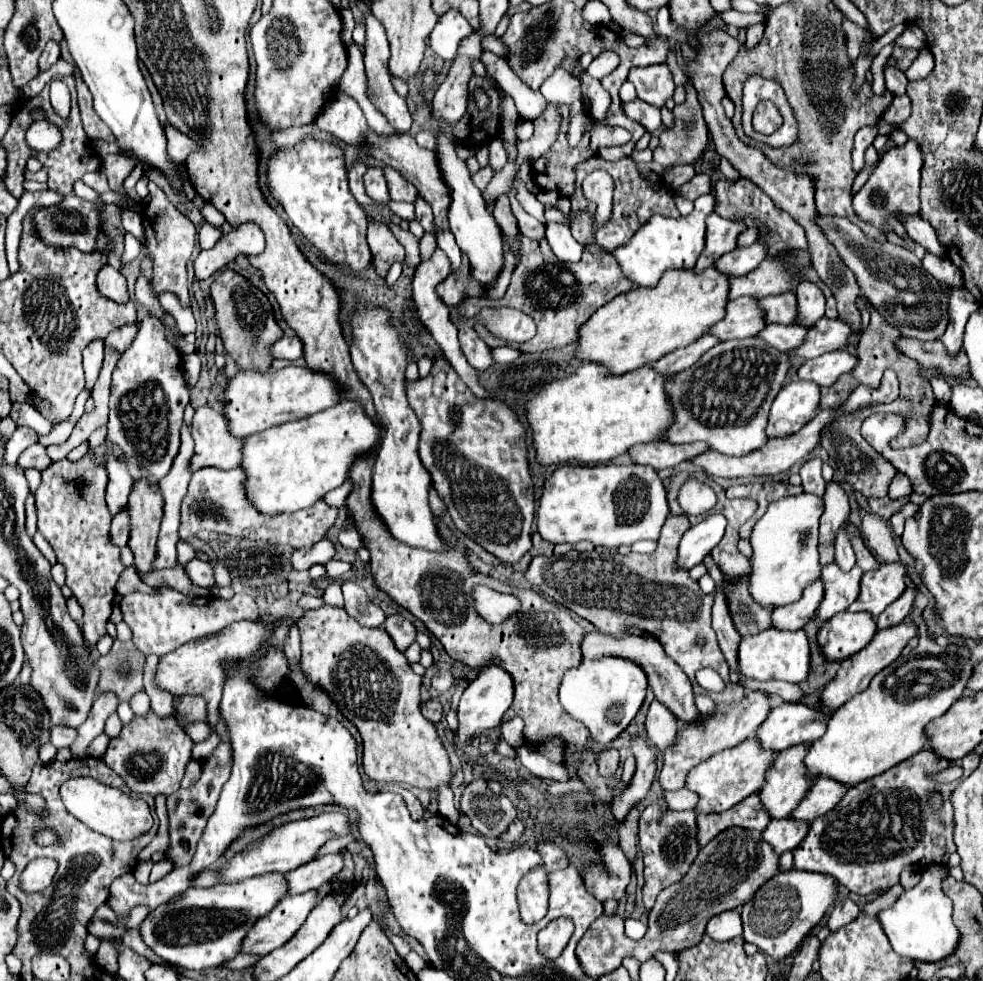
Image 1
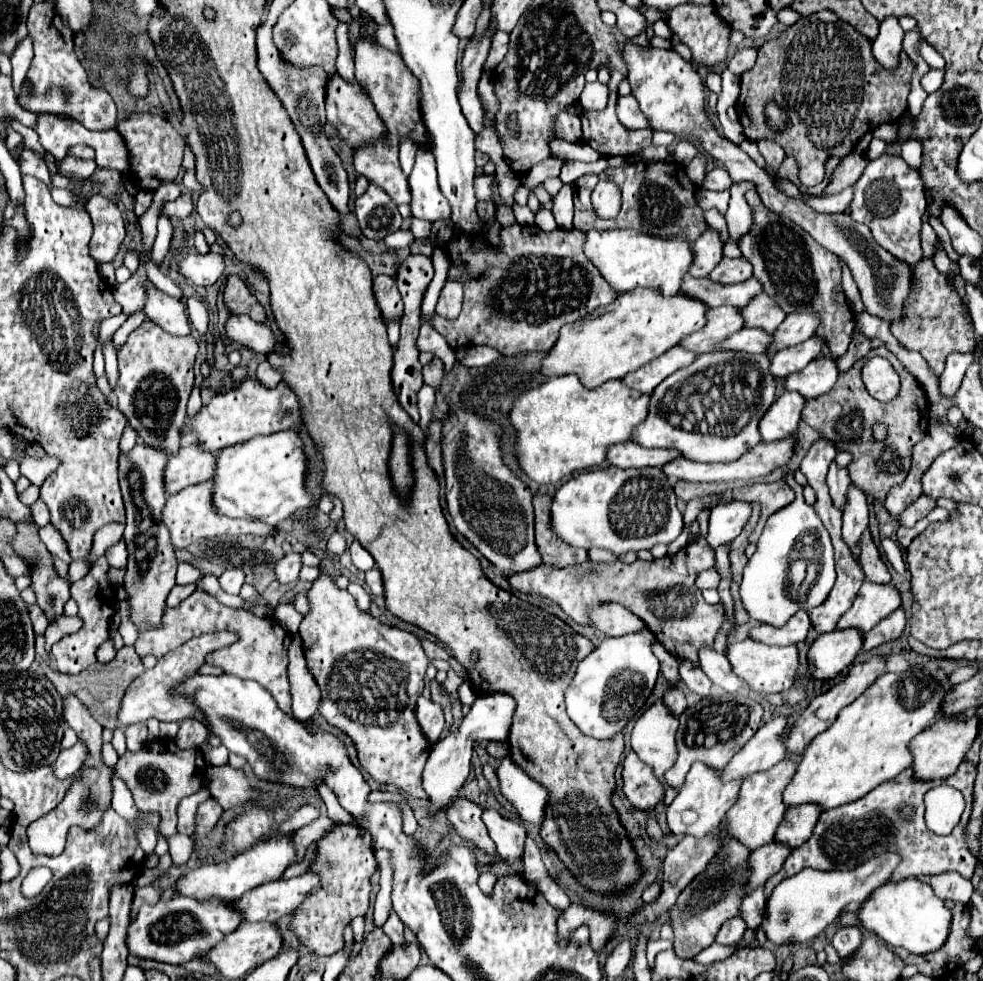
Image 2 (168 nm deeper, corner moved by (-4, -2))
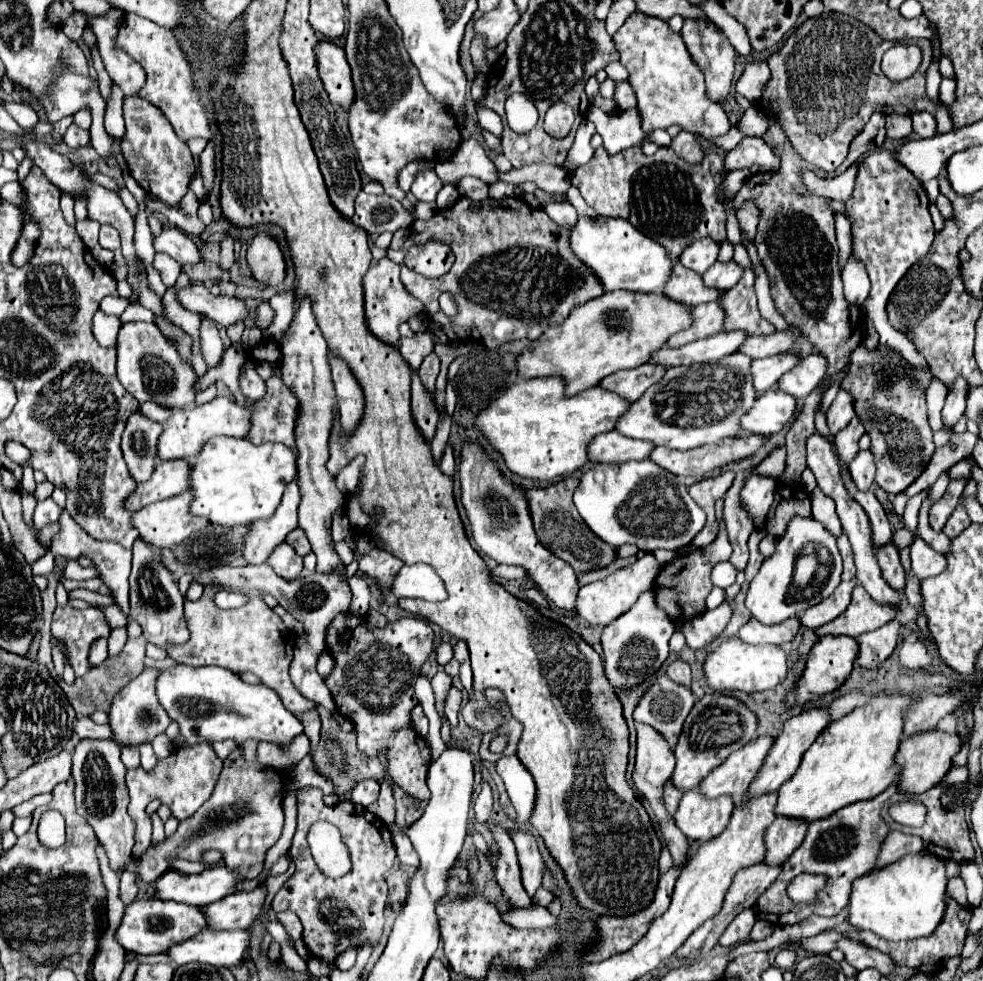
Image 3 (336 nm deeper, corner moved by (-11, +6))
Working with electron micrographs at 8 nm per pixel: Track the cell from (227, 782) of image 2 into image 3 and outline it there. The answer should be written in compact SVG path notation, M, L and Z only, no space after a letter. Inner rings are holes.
M300 789L298 791L298 829L290 847L292 861L296 865L294 875L284 883L284 887L276 893L272 907L276 911L294 911L304 925L304 943L310 955L316 955L324 961L336 961L340 953L348 947L360 947L370 943L372 947L378 943L384 929L384 907L388 899L386 871L394 865L396 847L392 843L392 833L388 825L366 811L366 807L356 805L352 801L340 801L328 807L322 801L320 789ZM314 821L330 821L338 825L342 833L342 843L346 845L352 861L352 869L338 879L326 877L318 865L314 863L308 843L306 831Z

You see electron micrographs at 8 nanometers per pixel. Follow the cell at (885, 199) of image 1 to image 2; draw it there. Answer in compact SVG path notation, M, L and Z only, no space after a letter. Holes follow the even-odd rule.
M885 153L879 159L869 161L867 169L855 183L855 197L851 201L849 215L853 217L853 221L865 223L871 229L873 239L891 255L907 263L917 263L921 261L919 231L925 209L927 199L923 193L919 171L909 167L903 157Z

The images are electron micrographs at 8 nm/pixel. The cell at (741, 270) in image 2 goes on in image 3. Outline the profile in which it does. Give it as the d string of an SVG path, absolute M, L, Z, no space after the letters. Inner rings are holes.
M716 261L716 263L702 275L702 279L704 279L704 285L706 285L706 287L714 287L714 289L726 291L726 289L730 289L732 285L738 283L740 275L742 275L742 269L740 269L734 261L730 261L730 263L718 263L718 261Z

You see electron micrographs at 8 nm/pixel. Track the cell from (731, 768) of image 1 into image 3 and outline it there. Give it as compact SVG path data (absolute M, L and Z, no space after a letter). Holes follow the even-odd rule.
M690 789L684 793L680 807L674 815L676 827L690 841L710 841L726 829L732 817L734 801L732 797L706 799L698 793L698 789Z

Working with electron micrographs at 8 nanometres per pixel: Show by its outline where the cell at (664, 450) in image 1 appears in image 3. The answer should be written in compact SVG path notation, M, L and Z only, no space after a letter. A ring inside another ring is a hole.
M608 431L592 439L592 445L588 445L588 457L594 463L626 463L646 459L652 449L654 445L648 441L628 439L618 431Z

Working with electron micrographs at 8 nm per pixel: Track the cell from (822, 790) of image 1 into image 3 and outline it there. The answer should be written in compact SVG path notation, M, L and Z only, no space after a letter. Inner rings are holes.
M776 817L774 823L768 827L768 831L764 833L764 843L766 843L764 863L770 867L782 865L794 853L794 849L800 847L804 835L806 835L806 825L800 825L800 821Z

